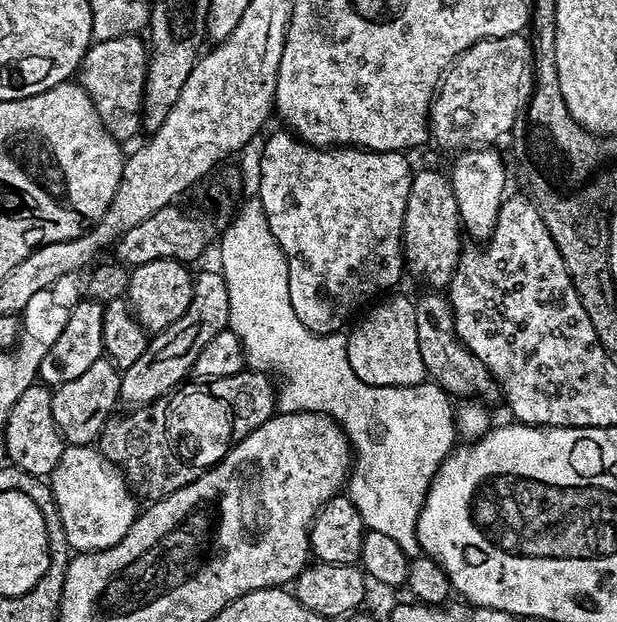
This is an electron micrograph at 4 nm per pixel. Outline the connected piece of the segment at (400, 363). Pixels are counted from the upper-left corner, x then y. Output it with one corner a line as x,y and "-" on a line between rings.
395,294
388,296
393,296
393,298
385,297
380,300
385,300
385,302
377,301
371,307
373,310
352,331
350,331
351,329
347,331
350,368
354,368
354,376
358,376
358,380
362,380
366,384
374,384
375,386
417,386
418,383
425,381
426,375
422,364
422,352
418,352
416,304
411,297
408,299
404,294

